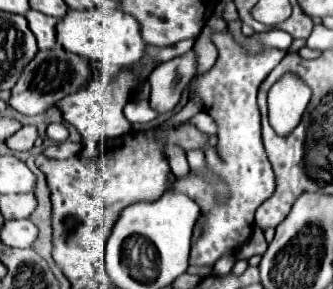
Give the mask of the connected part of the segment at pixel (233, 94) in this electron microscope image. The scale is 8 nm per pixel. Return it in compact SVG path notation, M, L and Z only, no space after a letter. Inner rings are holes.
M230 32L216 34L218 46L218 60L196 80L196 94L204 104L204 110L216 120L218 124L218 152L220 162L210 166L214 174L224 178L230 184L230 200L226 204L214 204L214 192L210 192L210 184L202 176L194 176L190 172L188 178L180 178L172 184L180 192L186 192L196 204L206 212L206 228L202 228L202 236L192 246L190 264L196 266L212 266L222 254L236 252L240 246L250 238L254 226L254 212L256 208L268 200L276 190L276 176L266 158L262 136L260 136L260 108L256 104L258 86L268 74L279 64L285 55L284 51L275 48L264 48L257 54L246 54L230 36Z

